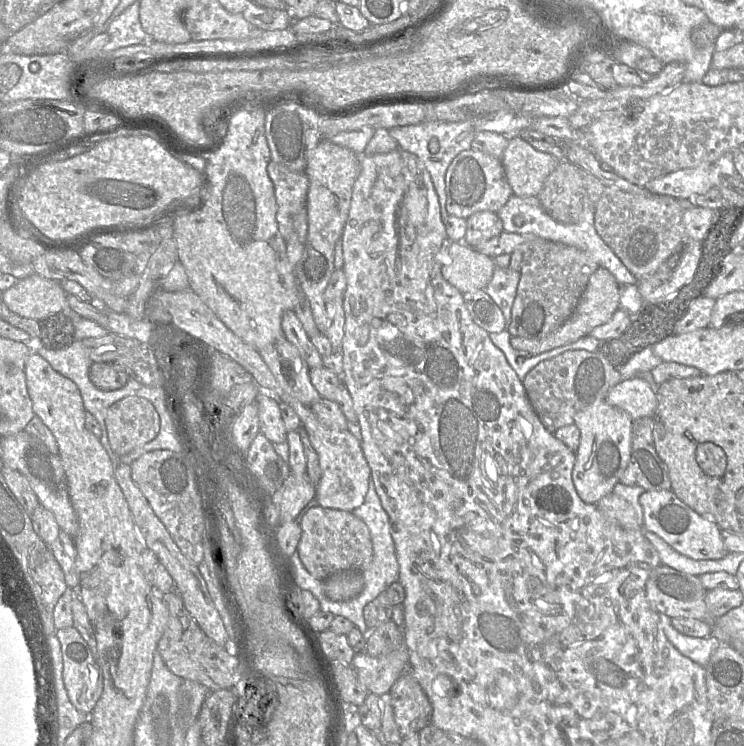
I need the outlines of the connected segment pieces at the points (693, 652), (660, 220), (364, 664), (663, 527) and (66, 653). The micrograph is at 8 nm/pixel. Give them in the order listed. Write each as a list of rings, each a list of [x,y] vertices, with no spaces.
[[[664,614],[659,615],[660,625],[671,644],[693,662],[705,666],[712,654],[722,644],[715,636],[697,638],[683,635],[672,625],[672,619]]]
[[[605,187],[594,210],[597,234],[637,281],[655,272],[685,236],[682,217],[685,208],[668,195],[646,197]]]
[[[403,641],[397,649],[378,657],[356,653],[350,665],[368,693],[382,696],[389,693],[394,682],[408,670],[408,662],[409,653]]]
[[[671,489],[645,491],[639,501],[644,513],[644,528],[658,535],[680,554],[694,560],[718,560],[728,554],[721,537],[721,528],[716,522],[695,512]]]
[[[67,627],[56,631],[63,658],[63,681],[71,703],[90,715],[103,692],[103,676],[93,653],[78,630]]]

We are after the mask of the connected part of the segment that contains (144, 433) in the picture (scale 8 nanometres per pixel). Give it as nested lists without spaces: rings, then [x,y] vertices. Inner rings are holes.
[[[127,396],[112,404],[105,417],[108,440],[119,456],[152,441],[159,433],[160,418],[145,398]]]

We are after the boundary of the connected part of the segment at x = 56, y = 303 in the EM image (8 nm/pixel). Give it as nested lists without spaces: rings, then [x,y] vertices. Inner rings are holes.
[[[34,273],[3,291],[1,297],[12,313],[24,318],[41,320],[61,312],[68,305],[66,295],[60,281]]]

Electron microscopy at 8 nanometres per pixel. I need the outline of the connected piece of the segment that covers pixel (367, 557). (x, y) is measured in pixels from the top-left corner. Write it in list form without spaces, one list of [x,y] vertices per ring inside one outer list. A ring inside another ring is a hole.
[[[311,507],[303,515],[300,527],[301,537],[296,551],[303,566],[314,578],[324,581],[339,571],[364,571],[370,564],[373,549],[369,529],[352,512]]]

